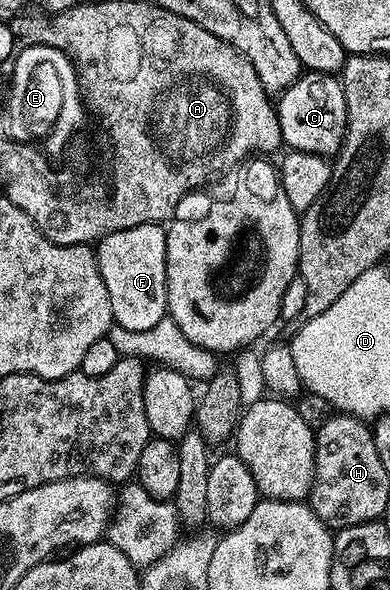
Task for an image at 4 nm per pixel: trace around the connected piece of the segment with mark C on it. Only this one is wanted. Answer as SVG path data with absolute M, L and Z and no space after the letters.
M302 72L291 87L287 87L276 98L275 110L279 121L279 131L282 142L290 150L298 149L304 153L314 153L320 157L329 159L341 152L341 146L345 143L345 124L347 123L347 103L343 99L343 87L340 80L331 73Z

